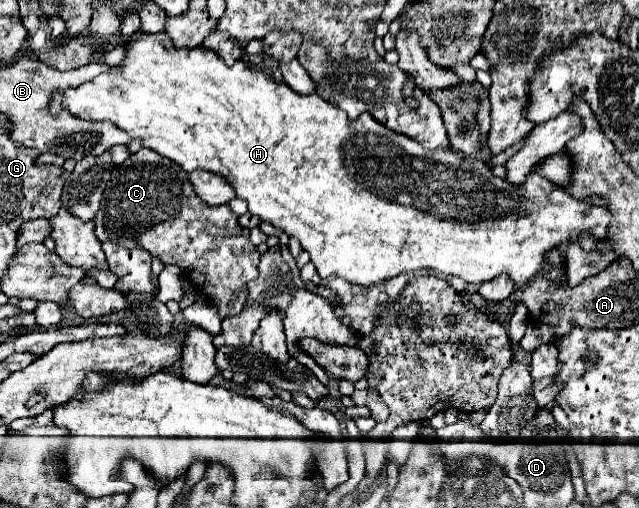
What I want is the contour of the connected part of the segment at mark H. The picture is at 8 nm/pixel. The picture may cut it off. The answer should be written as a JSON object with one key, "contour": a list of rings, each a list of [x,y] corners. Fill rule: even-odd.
{"contour":[[[165,32],[141,34],[141,36],[125,42],[125,48],[127,48],[127,54],[121,60],[117,72],[99,74],[91,82],[85,82],[77,88],[67,88],[63,92],[63,96],[61,94],[53,96],[53,100],[49,102],[51,116],[61,114],[63,110],[69,110],[73,116],[77,116],[81,120],[95,120],[95,122],[107,120],[107,122],[115,124],[117,128],[125,130],[131,138],[139,138],[145,148],[151,148],[151,150],[159,152],[161,156],[181,164],[185,168],[185,172],[193,172],[193,170],[201,168],[201,170],[225,176],[227,182],[233,184],[237,198],[247,200],[251,214],[259,216],[263,222],[273,224],[275,228],[281,228],[287,236],[293,236],[301,242],[303,250],[307,250],[311,254],[311,262],[315,264],[317,274],[321,278],[337,274],[337,276],[341,276],[353,284],[371,286],[371,284],[383,282],[387,278],[399,276],[403,272],[413,272],[419,268],[431,268],[435,272],[447,272],[447,274],[459,276],[465,282],[473,282],[473,284],[483,284],[487,280],[493,280],[501,272],[505,272],[515,282],[515,286],[523,286],[543,270],[543,266],[545,266],[543,254],[547,250],[551,250],[553,246],[565,246],[573,240],[573,236],[579,236],[581,232],[591,232],[597,238],[605,238],[607,224],[611,218],[605,208],[591,206],[591,204],[585,204],[581,200],[575,200],[565,190],[555,188],[553,182],[549,182],[547,178],[543,178],[539,174],[531,174],[531,176],[527,176],[525,184],[513,186],[505,178],[493,176],[491,168],[487,168],[477,158],[465,156],[457,150],[449,150],[449,152],[443,148],[423,150],[423,146],[419,142],[415,142],[403,134],[391,132],[389,128],[385,128],[383,124],[373,120],[373,116],[369,116],[369,112],[361,114],[355,120],[349,120],[345,116],[345,112],[341,112],[341,108],[327,104],[325,100],[321,100],[321,96],[297,94],[287,84],[275,84],[261,70],[245,68],[245,64],[241,60],[233,66],[227,66],[213,50],[207,50],[207,48],[175,48],[171,38]]]}

